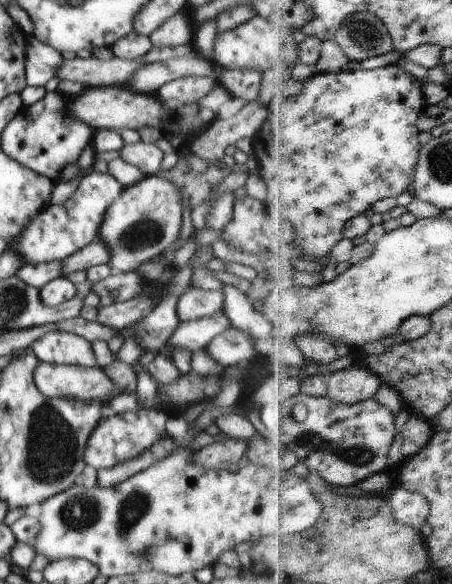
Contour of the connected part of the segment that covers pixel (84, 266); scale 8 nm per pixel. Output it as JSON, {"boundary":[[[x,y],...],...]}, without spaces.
{"boundary":[[[97,237],[92,243],[73,253],[63,261],[63,276],[75,271],[87,271],[89,268],[108,264],[111,259],[109,247],[103,243],[101,237]]]}

